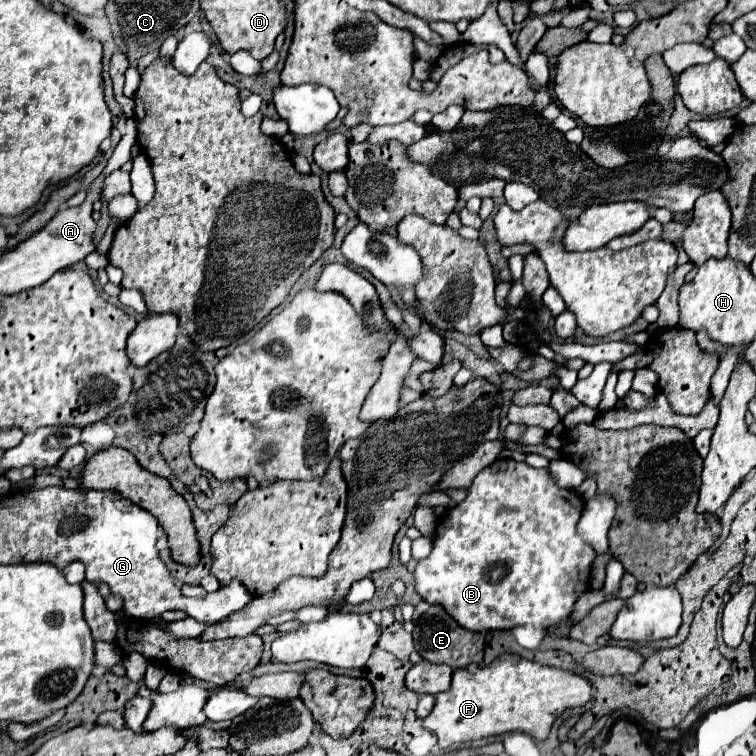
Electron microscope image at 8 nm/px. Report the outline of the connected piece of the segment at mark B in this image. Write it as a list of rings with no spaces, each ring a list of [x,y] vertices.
[[[513,459],[495,461],[483,469],[469,495],[437,525],[433,551],[415,569],[415,589],[431,605],[441,605],[461,627],[469,631],[513,629],[519,625],[551,627],[569,617],[575,601],[589,587],[589,573],[595,551],[579,539],[575,525],[583,501],[577,493],[553,483],[545,469],[529,467]]]

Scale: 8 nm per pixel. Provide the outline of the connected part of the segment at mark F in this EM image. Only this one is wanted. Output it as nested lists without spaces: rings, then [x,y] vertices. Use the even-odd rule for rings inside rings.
[[[503,653],[491,665],[477,669],[475,673],[455,669],[451,687],[435,695],[435,707],[423,719],[423,727],[439,739],[443,751],[455,743],[507,731],[523,731],[533,739],[545,739],[553,721],[565,709],[581,707],[589,699],[591,685],[579,673],[555,669],[529,659],[517,659],[515,653]]]

